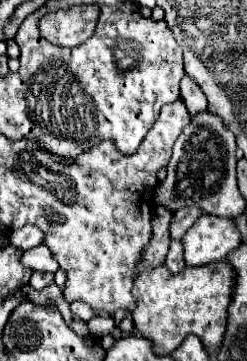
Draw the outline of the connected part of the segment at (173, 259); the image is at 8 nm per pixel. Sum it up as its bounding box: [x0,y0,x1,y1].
[165,240,185,274]

